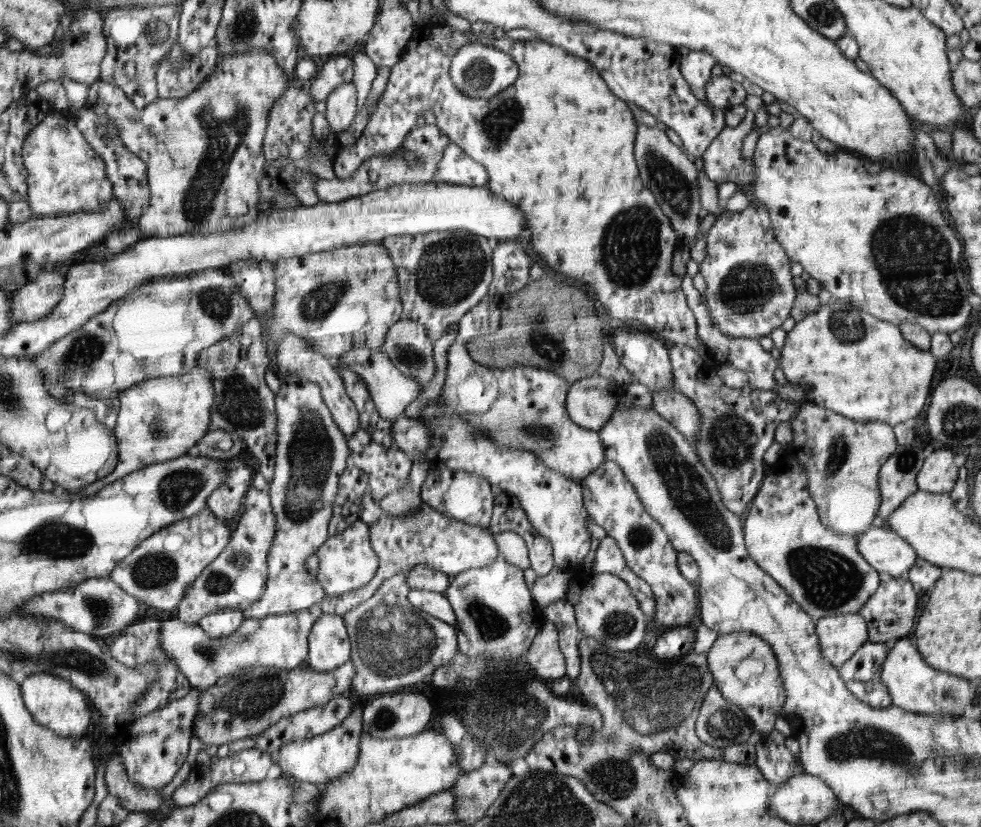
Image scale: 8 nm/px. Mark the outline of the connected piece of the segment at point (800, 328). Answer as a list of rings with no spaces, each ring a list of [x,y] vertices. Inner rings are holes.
[[[833,298],[829,303],[820,305],[814,314],[796,322],[792,330],[787,332],[778,364],[781,378],[802,387],[806,400],[816,405],[822,404],[828,410],[834,410],[836,414],[848,416],[852,420],[882,420],[893,427],[916,418],[922,412],[936,372],[936,357],[929,350],[922,350],[906,340],[899,326],[876,318],[853,304]]]

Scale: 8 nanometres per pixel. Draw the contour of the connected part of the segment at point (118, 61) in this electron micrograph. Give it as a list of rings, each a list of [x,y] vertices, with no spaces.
[[[180,6],[116,8],[103,15],[104,39],[108,48],[100,62],[99,80],[118,86],[122,95],[130,98],[136,108],[154,102],[157,94],[156,69],[162,56],[177,40],[179,34]]]

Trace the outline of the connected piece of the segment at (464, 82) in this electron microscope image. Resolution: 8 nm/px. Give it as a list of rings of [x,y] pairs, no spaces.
[[[470,43],[455,51],[453,70],[459,77],[459,89],[470,98],[490,99],[513,85],[520,76],[520,67],[514,62],[513,55],[498,47],[482,43]]]

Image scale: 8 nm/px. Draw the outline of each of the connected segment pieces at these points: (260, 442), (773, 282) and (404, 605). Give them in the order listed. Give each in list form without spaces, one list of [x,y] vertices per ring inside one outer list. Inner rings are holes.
[[[258,316],[252,317],[244,325],[238,327],[228,338],[218,341],[216,346],[201,351],[198,366],[213,370],[214,391],[217,398],[214,400],[212,411],[212,429],[224,430],[236,434],[244,440],[245,449],[260,462],[259,471],[270,484],[275,470],[275,454],[277,448],[277,413],[275,412],[276,395],[265,382],[266,372],[273,366],[272,358],[268,357],[268,347],[262,339],[263,322]]]
[[[752,199],[748,207],[741,212],[726,209],[708,231],[706,241],[706,257],[699,264],[699,272],[707,284],[708,310],[716,328],[732,338],[759,339],[762,336],[770,336],[770,333],[782,326],[790,316],[790,308],[797,293],[790,273],[789,253],[777,238],[766,205]]]
[[[402,577],[386,579],[381,588],[369,600],[364,601],[350,612],[344,614],[345,625],[348,627],[349,638],[352,640],[351,661],[356,666],[356,676],[352,687],[360,695],[372,696],[392,692],[402,686],[416,684],[426,675],[431,675],[442,665],[449,663],[457,656],[457,629],[442,619],[415,607],[408,599],[409,585]]]

